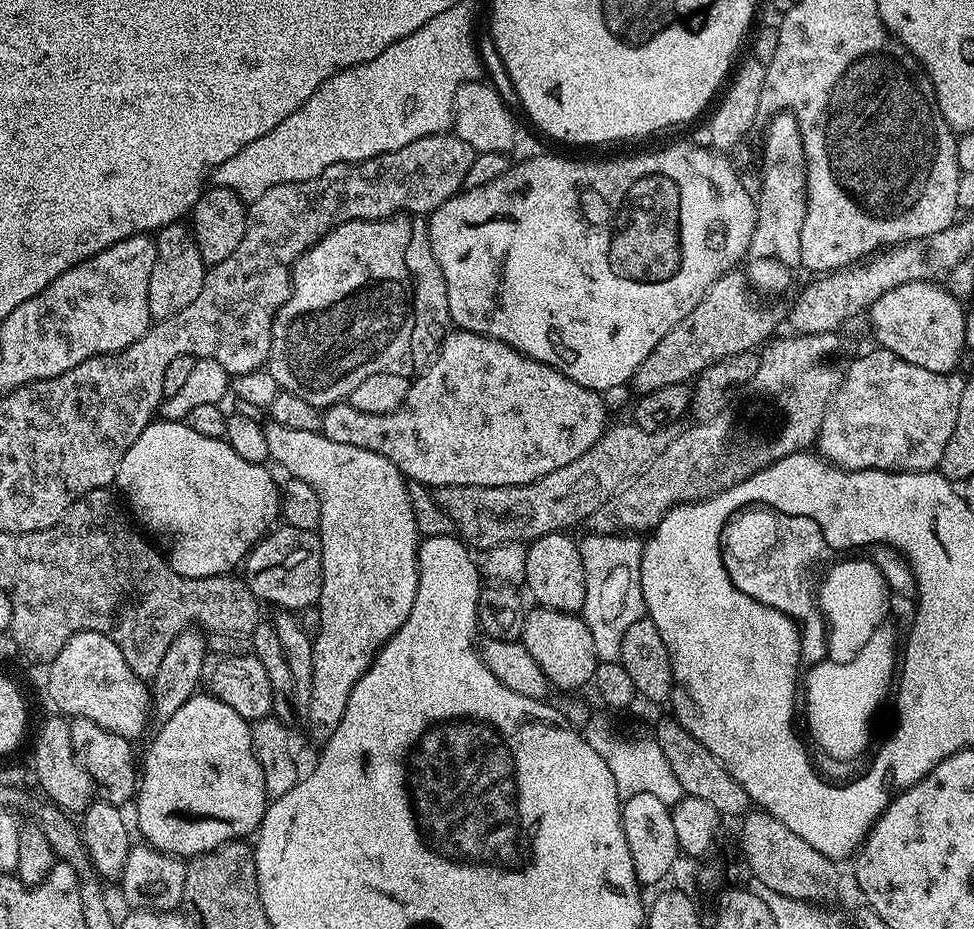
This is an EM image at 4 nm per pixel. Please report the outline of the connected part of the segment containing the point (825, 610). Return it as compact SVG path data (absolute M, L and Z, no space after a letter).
M844 564L830 572L820 588L814 610L822 626L822 650L854 650L856 654L870 632L880 624L886 612L886 597L889 595L886 582L882 582L880 574L868 564Z

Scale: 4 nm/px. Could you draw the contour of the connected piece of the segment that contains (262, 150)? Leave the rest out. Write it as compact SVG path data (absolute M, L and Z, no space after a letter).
M464 2L450 6L438 18L430 18L414 34L394 42L378 58L365 64L355 64L341 72L336 72L294 114L282 118L270 134L254 138L234 158L226 158L222 166L212 171L210 180L217 188L234 190L238 198L251 202L262 198L266 190L286 182L306 182L318 178L326 166L335 164L357 164L360 160L369 160L378 154L397 152L402 146L410 146L418 138L438 136L452 128L452 107L458 90L468 81L477 79L480 73L480 56L476 53L476 44L472 41L472 8Z

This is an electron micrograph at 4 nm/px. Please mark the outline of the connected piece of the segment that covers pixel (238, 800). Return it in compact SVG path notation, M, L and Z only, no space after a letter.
M197 694L189 698L169 720L163 721L159 725L160 733L156 736L156 741L148 748L148 757L142 760L142 775L138 780L138 795L134 800L134 809L136 808L136 824L140 827L140 832L145 841L157 848L160 852L168 852L172 856L181 858L191 858L201 856L204 852L214 850L231 840L244 840L251 837L259 829L265 810L268 809L270 797L266 790L266 782L262 778L262 766L256 757L256 751L252 748L252 729L249 721L244 720L226 702L207 694Z

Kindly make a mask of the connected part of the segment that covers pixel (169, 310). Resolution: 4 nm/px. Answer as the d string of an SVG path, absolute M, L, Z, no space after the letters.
M177 222L167 224L165 228L155 233L156 257L154 270L150 270L150 290L148 291L148 309L153 321L165 320L178 310L186 310L198 294L202 294L206 265L202 254L198 254L196 240L192 229L187 223Z

